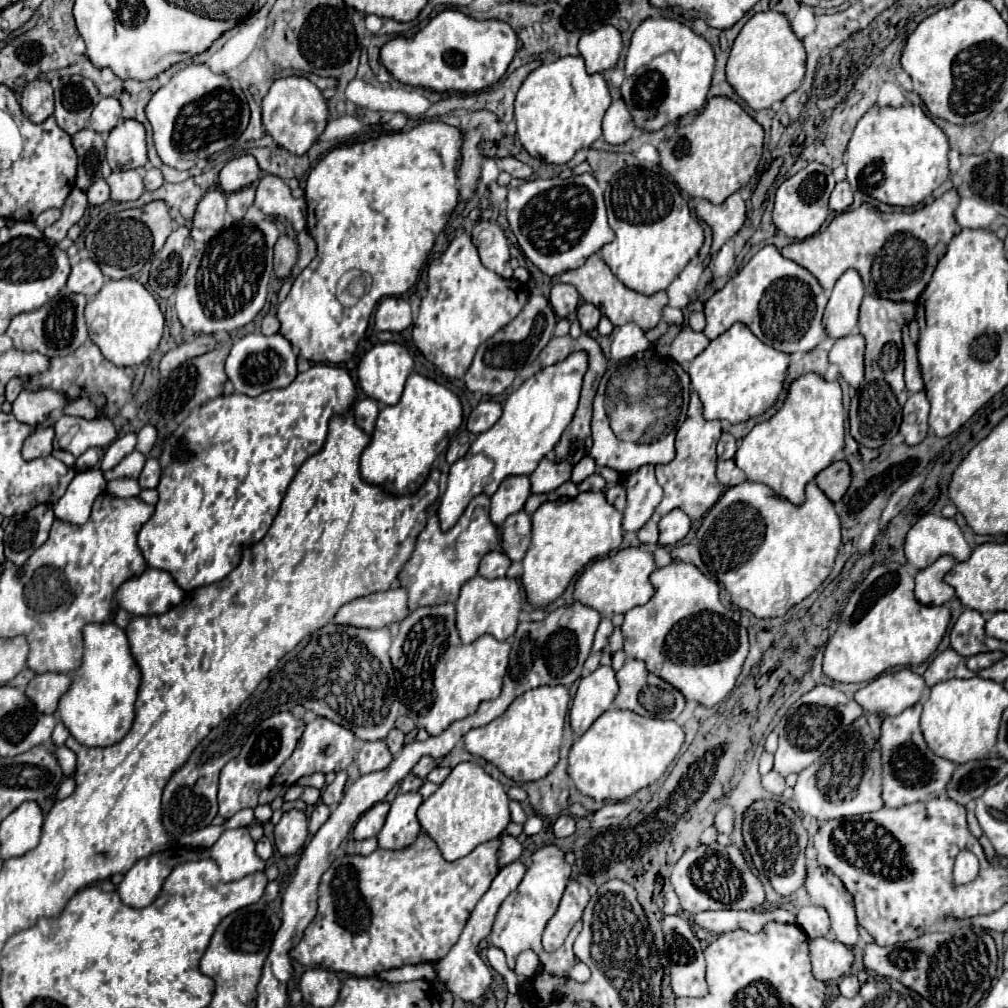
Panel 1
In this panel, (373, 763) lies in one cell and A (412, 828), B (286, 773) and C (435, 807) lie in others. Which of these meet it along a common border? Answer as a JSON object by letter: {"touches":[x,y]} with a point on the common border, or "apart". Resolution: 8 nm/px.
{"A":"apart","B":{"touches":[355,756]},"C":"apart"}

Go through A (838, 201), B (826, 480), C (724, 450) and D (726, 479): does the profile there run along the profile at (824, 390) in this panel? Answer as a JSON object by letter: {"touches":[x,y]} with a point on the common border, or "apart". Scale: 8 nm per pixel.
{"A":"apart","B":{"touches":[824,468]},"C":{"touches":[736,449]},"D":{"touches":[740,469]}}

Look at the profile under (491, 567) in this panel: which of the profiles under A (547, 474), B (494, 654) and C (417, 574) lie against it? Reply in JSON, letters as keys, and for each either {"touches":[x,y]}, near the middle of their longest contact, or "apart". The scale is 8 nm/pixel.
{"A":"apart","B":"apart","C":{"touches":[483,556]}}

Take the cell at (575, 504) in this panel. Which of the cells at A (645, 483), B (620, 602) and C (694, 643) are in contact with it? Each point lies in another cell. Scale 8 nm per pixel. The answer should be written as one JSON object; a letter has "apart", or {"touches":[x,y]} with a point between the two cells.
{"A":{"touches":[622,521]},"B":{"touches":[598,558]},"C":"apart"}

